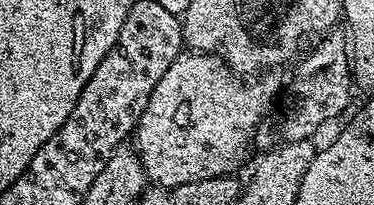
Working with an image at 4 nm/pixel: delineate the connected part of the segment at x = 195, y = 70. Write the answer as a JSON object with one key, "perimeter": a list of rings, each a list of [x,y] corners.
{"perimeter":[[[197,51],[179,53],[172,67],[164,71],[160,83],[156,83],[148,99],[148,107],[144,107],[138,127],[132,134],[147,182],[160,187],[178,187],[180,183],[196,179],[212,179],[239,172],[237,169],[245,163],[262,120],[270,113],[270,100],[274,97],[273,91],[261,85],[258,79],[247,80],[250,81],[247,85],[242,81],[245,80],[239,74],[230,72],[225,61],[215,54]]]}

